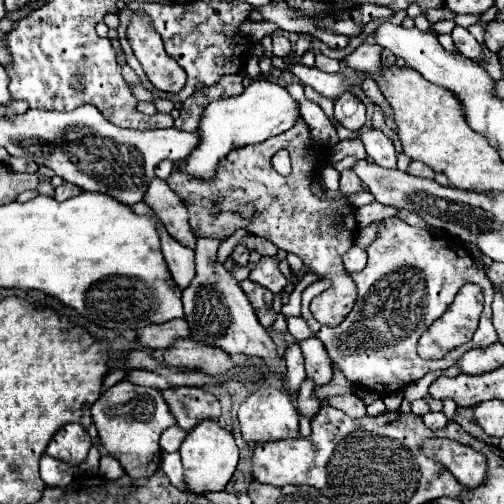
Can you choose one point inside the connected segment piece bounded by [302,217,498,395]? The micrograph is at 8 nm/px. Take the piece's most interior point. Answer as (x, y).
(412, 276)

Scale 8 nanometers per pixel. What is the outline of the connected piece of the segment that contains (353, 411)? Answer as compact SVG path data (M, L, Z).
M346 393L346 395L336 395L328 399L328 405L334 409L344 411L350 417L364 417L366 415L366 405L362 403L362 399L354 393Z

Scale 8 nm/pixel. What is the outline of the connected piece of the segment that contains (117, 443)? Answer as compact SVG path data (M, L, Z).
M120 381L114 387L106 389L90 411L104 449L120 461L126 473L132 473L136 477L154 475L154 471L160 467L162 455L158 445L160 433L176 425L176 417L172 415L168 403L164 401L162 391Z

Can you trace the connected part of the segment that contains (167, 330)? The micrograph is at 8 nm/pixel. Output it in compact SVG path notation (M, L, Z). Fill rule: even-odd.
M172 319L162 325L148 325L148 327L140 329L138 337L140 337L138 341L144 347L164 349L164 347L170 347L176 339L192 337L192 333L188 331L188 323L184 323L184 319Z

